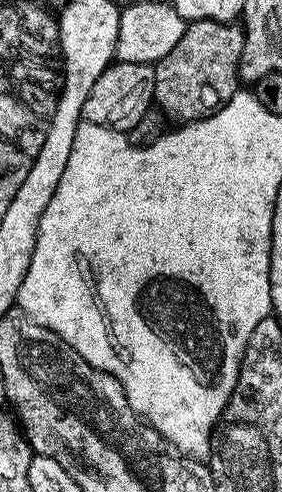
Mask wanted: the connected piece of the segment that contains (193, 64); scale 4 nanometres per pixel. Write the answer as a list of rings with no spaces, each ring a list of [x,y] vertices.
[[[196,21],[186,28],[184,37],[176,41],[176,49],[159,59],[154,67],[154,103],[167,120],[185,125],[195,119],[206,119],[221,109],[240,90],[238,66],[244,51],[244,31],[237,22]]]

